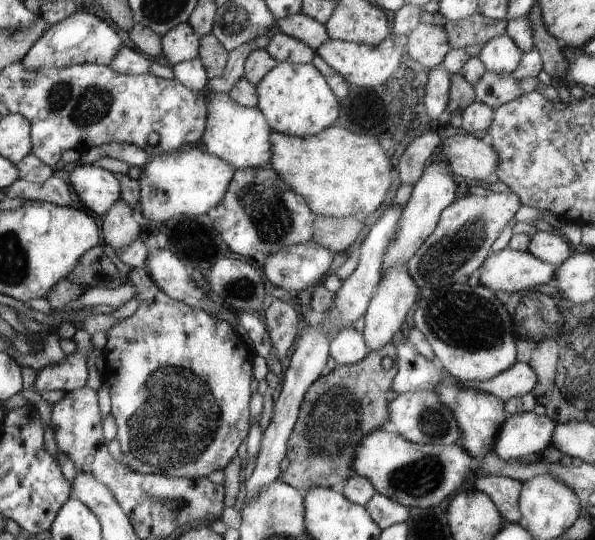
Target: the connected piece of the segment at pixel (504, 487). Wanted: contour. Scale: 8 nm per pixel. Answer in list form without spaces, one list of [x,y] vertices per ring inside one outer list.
[[[478,475],[474,481],[477,491],[488,494],[497,509],[501,511],[505,523],[520,523],[522,513],[518,506],[522,483],[514,479],[496,475]]]

